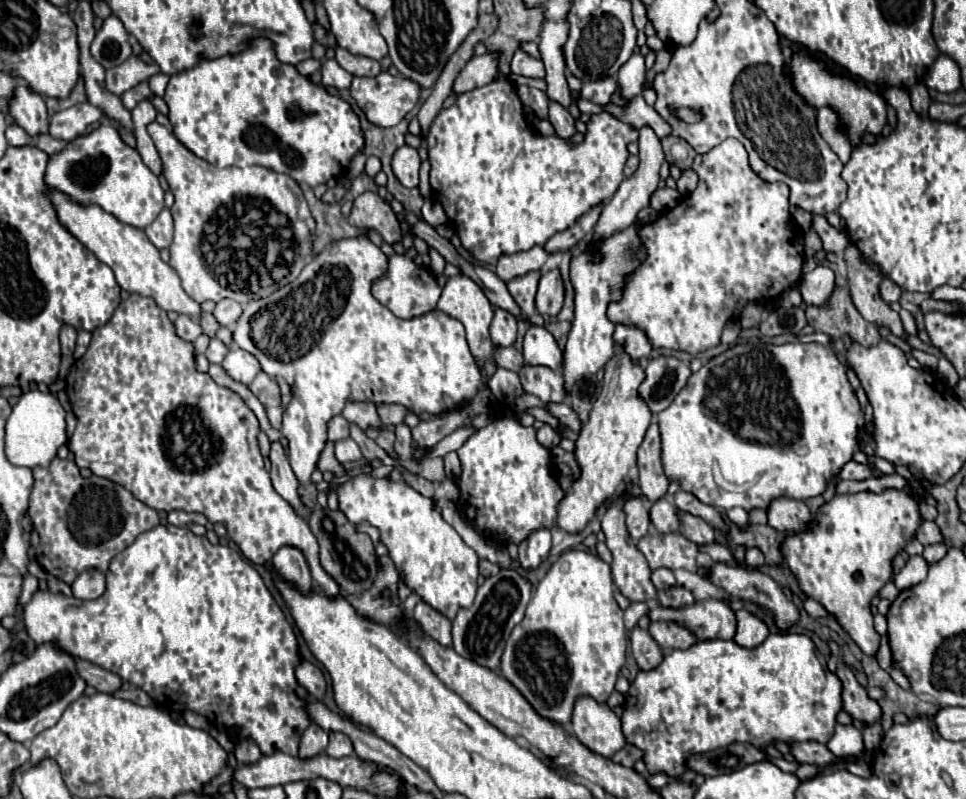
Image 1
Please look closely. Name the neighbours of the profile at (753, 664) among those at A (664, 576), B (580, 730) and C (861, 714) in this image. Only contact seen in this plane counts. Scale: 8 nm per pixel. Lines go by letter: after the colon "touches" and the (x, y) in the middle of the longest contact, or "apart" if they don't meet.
A: apart
B: touches (622, 729)
C: touches (841, 689)

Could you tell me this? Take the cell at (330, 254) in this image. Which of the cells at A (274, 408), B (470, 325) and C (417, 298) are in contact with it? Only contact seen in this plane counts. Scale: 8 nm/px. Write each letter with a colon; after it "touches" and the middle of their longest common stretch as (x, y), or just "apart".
A: touches (268, 375)
B: touches (465, 334)
C: touches (386, 305)

